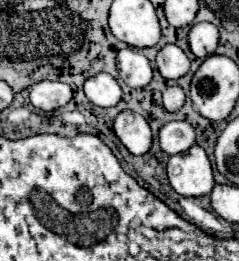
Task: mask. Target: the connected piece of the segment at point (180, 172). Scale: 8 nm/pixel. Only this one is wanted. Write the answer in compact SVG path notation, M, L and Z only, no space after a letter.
M194 144L184 154L170 156L166 164L170 186L182 196L208 196L214 188L214 174L208 154Z

